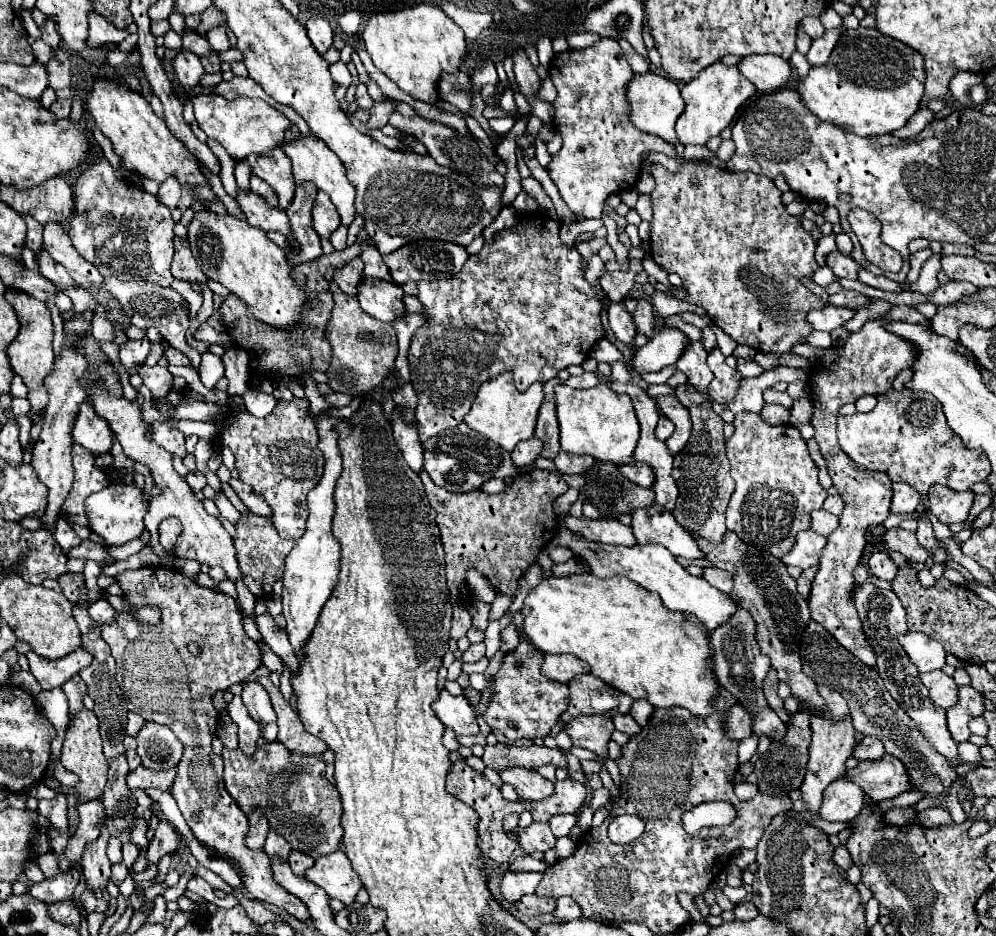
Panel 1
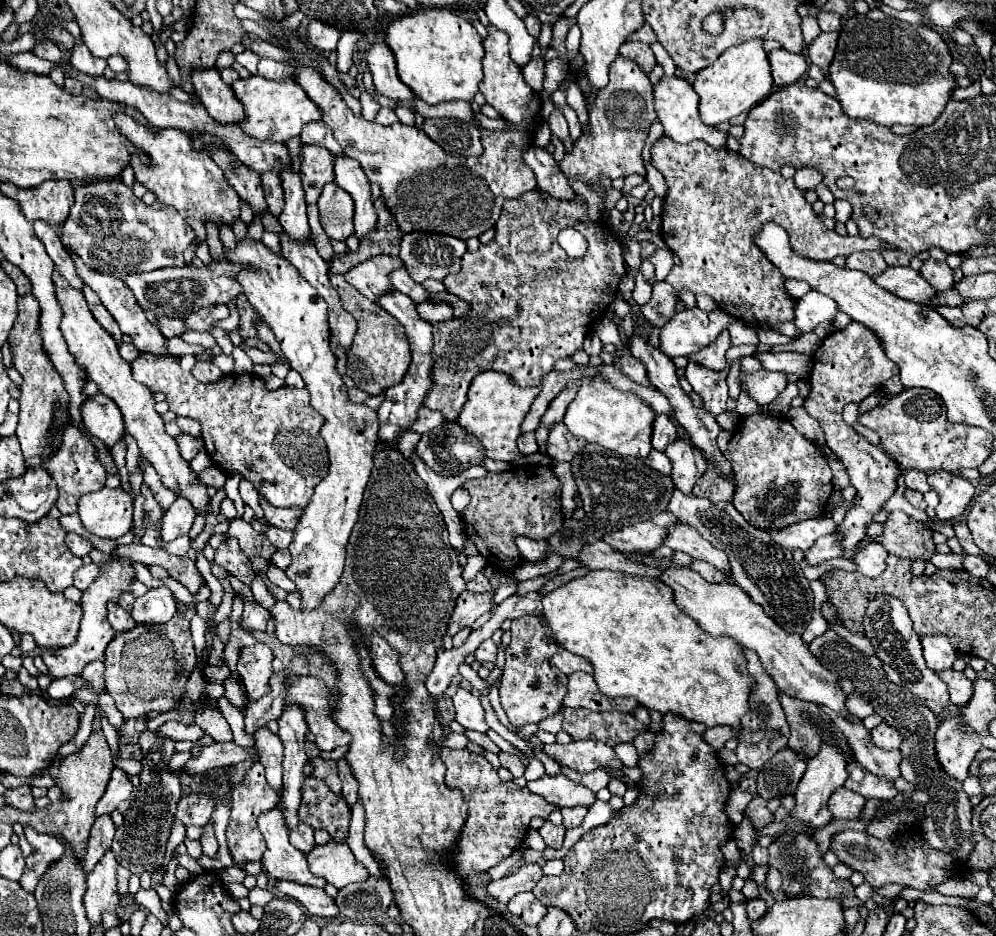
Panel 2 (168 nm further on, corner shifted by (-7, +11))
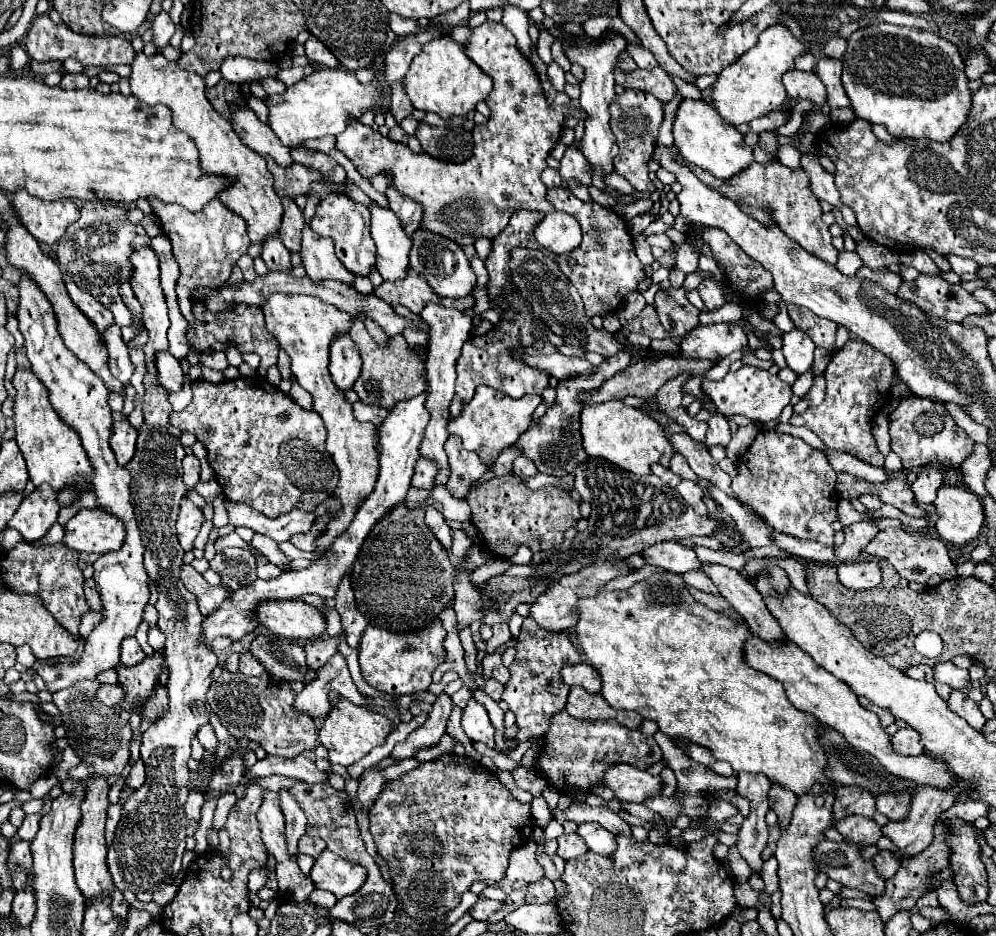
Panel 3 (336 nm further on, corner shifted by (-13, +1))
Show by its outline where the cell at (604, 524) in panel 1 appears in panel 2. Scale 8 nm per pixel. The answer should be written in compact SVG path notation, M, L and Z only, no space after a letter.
M652 521L636 523L630 527L624 527L620 531L608 533L604 541L614 547L616 551L656 551L664 545L664 533L668 533L662 527L656 527Z

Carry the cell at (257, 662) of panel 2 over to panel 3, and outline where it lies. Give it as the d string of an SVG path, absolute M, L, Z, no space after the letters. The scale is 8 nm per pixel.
M246 651L246 653L240 655L240 671L242 671L244 675L260 677L260 675L266 673L266 667L264 667L264 665L254 657L254 655L250 655L250 653Z

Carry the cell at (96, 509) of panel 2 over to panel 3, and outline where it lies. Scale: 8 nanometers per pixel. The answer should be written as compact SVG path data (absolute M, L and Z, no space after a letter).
M80 509L64 527L64 543L74 551L108 553L122 547L124 523L102 509Z

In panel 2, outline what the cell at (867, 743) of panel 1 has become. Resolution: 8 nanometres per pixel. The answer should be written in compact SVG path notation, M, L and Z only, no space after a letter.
M886 723L874 727L870 733L872 733L872 743L878 745L880 749L898 749L904 741L904 737L898 733L898 729L894 729Z

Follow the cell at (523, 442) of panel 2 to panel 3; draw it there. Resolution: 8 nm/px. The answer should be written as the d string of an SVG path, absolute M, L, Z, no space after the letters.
M520 455L520 457L514 461L514 473L516 473L516 475L524 475L524 477L532 477L532 475L538 473L538 469L536 469L536 465L534 465L528 457Z

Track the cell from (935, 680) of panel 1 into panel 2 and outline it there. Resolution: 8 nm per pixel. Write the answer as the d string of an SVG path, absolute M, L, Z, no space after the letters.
M944 669L938 671L938 677L948 683L948 691L950 691L950 701L956 705L966 705L974 693L972 689L972 681L966 679L964 673L954 671L954 669Z

